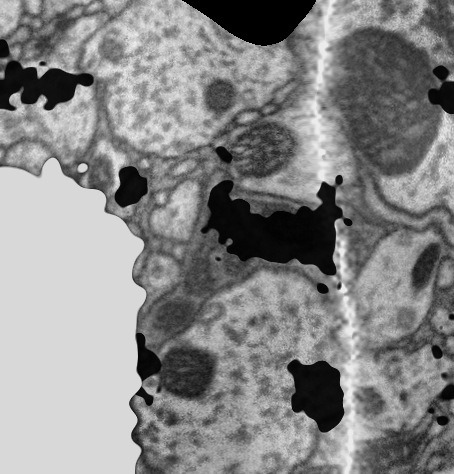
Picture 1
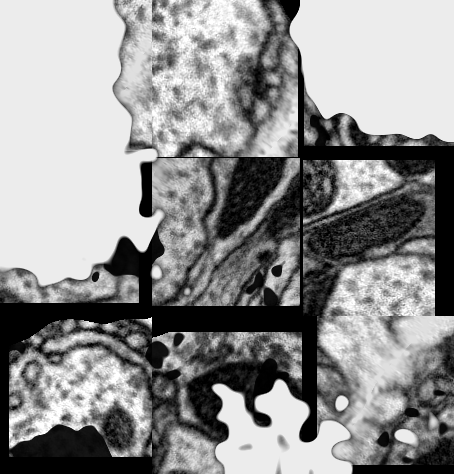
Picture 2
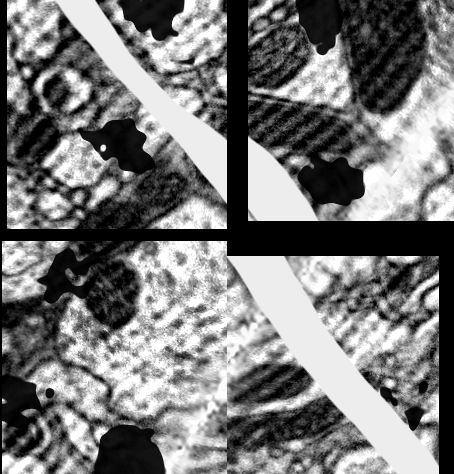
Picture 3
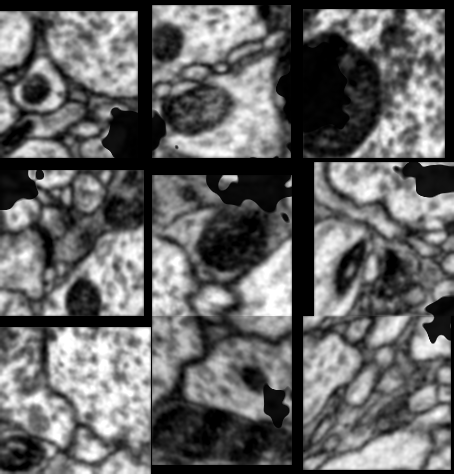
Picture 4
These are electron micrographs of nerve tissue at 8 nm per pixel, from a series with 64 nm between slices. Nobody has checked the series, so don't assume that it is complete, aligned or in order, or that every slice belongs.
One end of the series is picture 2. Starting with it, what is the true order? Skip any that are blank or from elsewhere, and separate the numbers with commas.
2, 3, 1, 4

